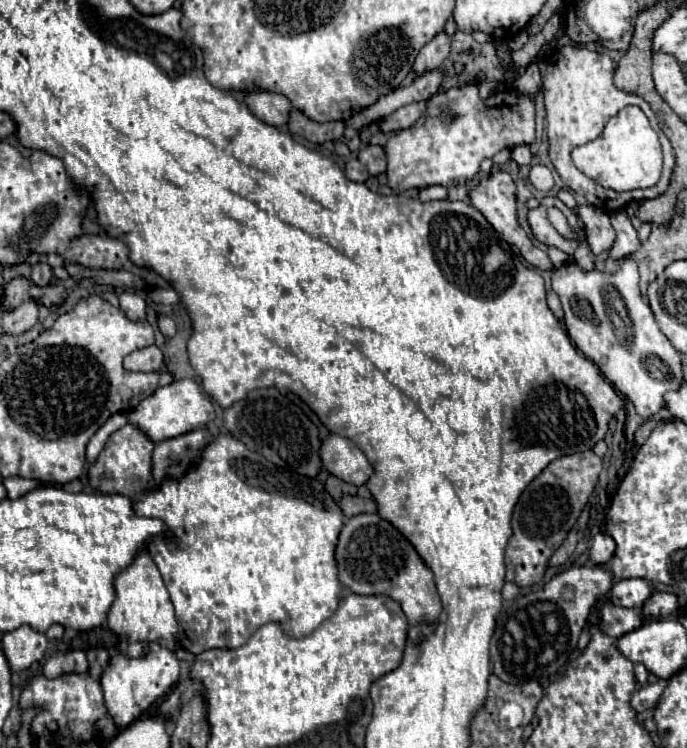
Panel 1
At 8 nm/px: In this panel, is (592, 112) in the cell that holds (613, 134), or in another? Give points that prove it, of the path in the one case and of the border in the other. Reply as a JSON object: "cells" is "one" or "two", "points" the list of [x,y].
{"cells":"two","points":[[626,108],[623,108],[616,116],[609,120],[605,129],[602,129],[599,138],[584,144]]}

